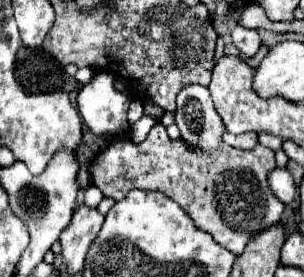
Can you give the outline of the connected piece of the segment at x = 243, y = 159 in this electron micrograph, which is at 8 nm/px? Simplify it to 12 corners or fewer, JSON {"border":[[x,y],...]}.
{"border":[[155,126],[115,140],[93,184],[163,192],[233,254],[281,220],[271,148],[205,156]]}

